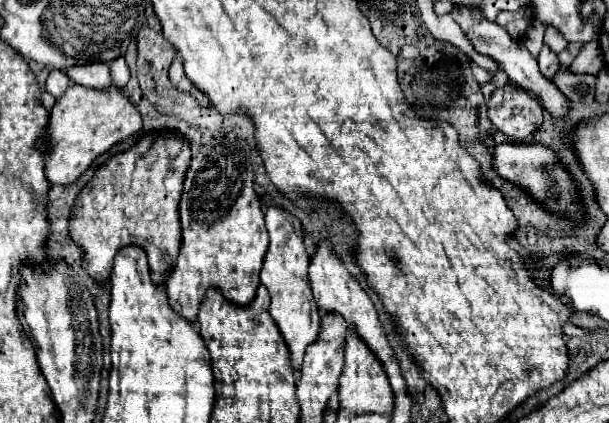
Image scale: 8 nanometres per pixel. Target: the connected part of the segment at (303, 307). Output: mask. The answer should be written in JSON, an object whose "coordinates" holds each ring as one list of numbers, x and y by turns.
{"coordinates":[[269,207,265,213,267,231,271,237,269,251,263,261,261,269,261,285,267,287,271,295,271,307,269,313,275,319,279,331,283,333,285,343,291,351,293,367,299,369,303,363,303,353,309,343,313,343,319,335,319,309,313,299,309,279,307,279,307,267,309,267,309,255,305,251,305,231,299,223,299,231,293,223,287,221,287,213,275,207]]}

